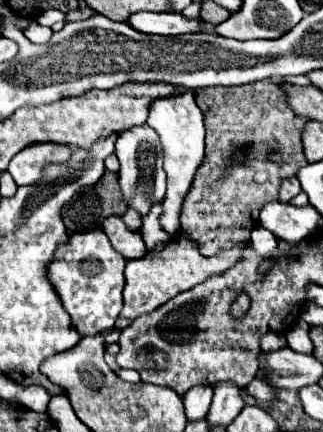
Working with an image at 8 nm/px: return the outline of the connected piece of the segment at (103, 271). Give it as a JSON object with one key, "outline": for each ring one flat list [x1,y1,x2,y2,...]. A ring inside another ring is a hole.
{"outline":[[102,227,70,235,68,245,56,251,48,277,54,283,64,309,72,315,72,323,82,337,96,335,114,327,114,321,124,305,124,267,126,259,112,249]]}

